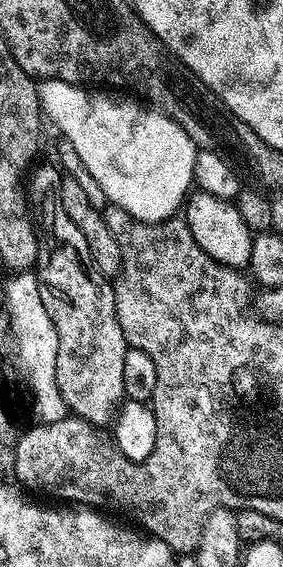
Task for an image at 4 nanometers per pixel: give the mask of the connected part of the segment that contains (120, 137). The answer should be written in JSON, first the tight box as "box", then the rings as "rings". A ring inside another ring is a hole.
{"box":[37,81,199,221],"rings":[[[41,81],[37,86],[37,94],[41,100],[41,112],[55,128],[61,132],[60,136],[64,140],[71,143],[71,147],[75,147],[75,155],[79,155],[79,159],[83,159],[83,167],[87,167],[87,171],[91,175],[95,175],[95,183],[99,183],[99,187],[103,187],[103,195],[109,205],[117,205],[123,211],[127,211],[127,215],[131,215],[140,221],[168,221],[184,206],[193,185],[193,168],[195,167],[195,159],[199,152],[193,140],[187,135],[187,131],[183,131],[183,127],[179,127],[179,123],[175,123],[165,113],[156,107],[150,107],[148,104],[140,103],[136,105],[133,101],[116,101],[113,97],[108,97],[108,92],[94,91],[89,87],[72,85],[71,83],[63,83],[62,81]]]}

